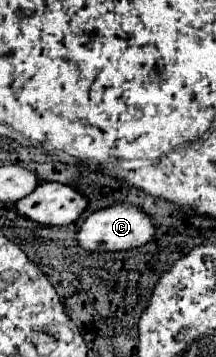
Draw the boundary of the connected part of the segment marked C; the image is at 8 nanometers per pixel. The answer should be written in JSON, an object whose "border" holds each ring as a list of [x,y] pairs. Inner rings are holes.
{"border":[[[119,203],[119,205],[105,207],[105,209],[91,213],[79,227],[77,241],[87,251],[121,251],[121,249],[133,249],[133,247],[145,245],[147,241],[151,241],[155,231],[157,227],[149,213],[145,213],[137,205]]]}

